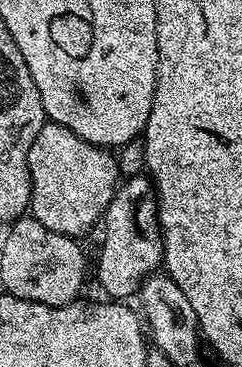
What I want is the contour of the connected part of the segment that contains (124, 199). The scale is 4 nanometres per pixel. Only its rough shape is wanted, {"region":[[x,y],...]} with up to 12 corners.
{"region":[[150,176],[116,188],[102,229],[99,285],[134,298],[163,265]]}

